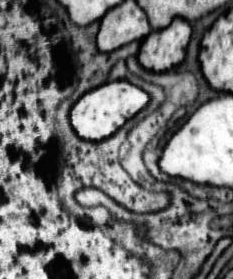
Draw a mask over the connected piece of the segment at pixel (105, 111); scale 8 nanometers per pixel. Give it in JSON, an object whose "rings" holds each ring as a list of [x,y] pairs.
{"rings":[[[111,81],[111,83],[103,83],[91,91],[87,91],[73,107],[71,107],[71,125],[75,129],[75,133],[85,139],[85,141],[101,141],[109,135],[113,135],[127,119],[131,119],[135,113],[139,113],[145,105],[149,103],[149,95],[135,87],[129,81]]]}

